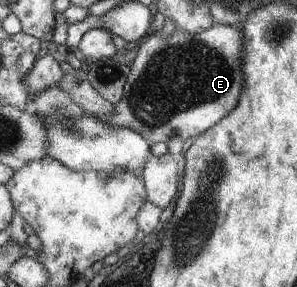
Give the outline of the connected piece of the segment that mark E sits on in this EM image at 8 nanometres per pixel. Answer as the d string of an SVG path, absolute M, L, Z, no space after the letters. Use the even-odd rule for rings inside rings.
M214 23L207 31L195 33L195 35L191 35L191 33L181 31L181 29L177 28L175 28L175 31L173 31L171 35L167 35L167 37L165 37L165 35L159 35L158 31L150 33L140 44L137 57L135 57L134 63L130 67L130 74L124 85L123 99L119 101L119 103L114 104L115 109L113 109L113 115L98 118L101 119L101 121L111 123L111 125L119 125L119 127L135 130L137 133L142 134L151 145L155 143L167 144L171 137L180 137L183 141L201 137L207 129L211 129L213 125L217 125L227 113L237 107L237 103L239 103L239 99L241 99L241 93L243 93L243 87L245 87L245 77L243 77L243 71L241 71L241 63L243 63L242 31L228 25Z

